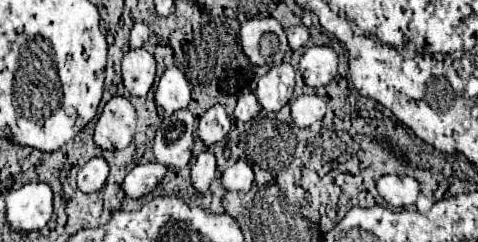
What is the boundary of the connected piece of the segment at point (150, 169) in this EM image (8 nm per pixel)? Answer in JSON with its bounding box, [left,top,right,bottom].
[122,162,168,198]

